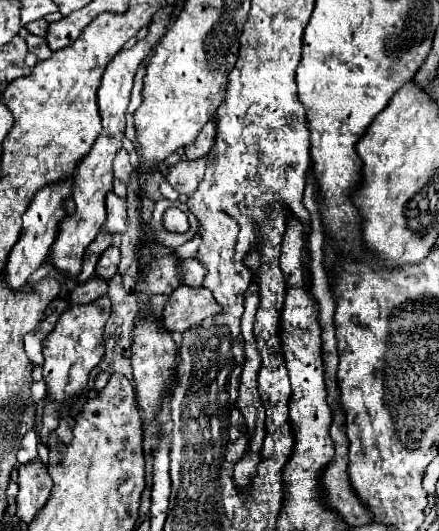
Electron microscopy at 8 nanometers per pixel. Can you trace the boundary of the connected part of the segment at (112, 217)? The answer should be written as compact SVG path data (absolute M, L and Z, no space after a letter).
M113 191L107 193L107 219L105 219L105 231L109 233L123 233L127 231L127 201L123 197L117 197Z

